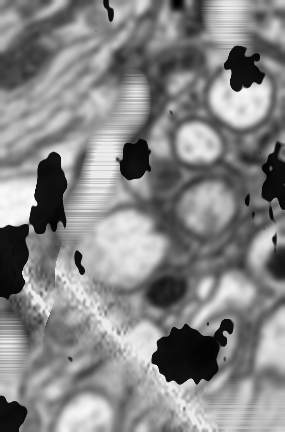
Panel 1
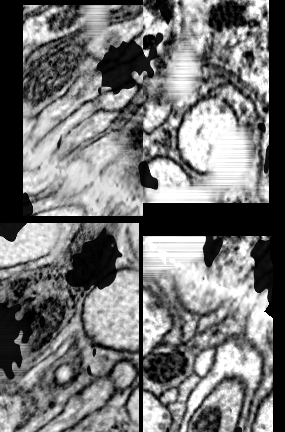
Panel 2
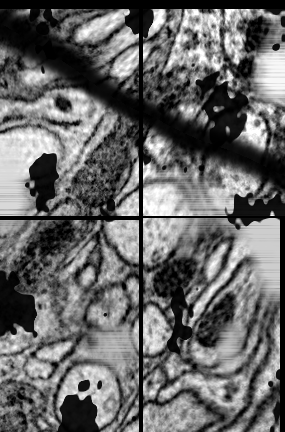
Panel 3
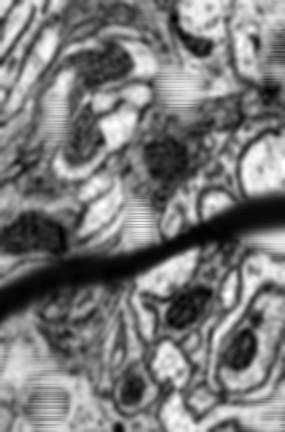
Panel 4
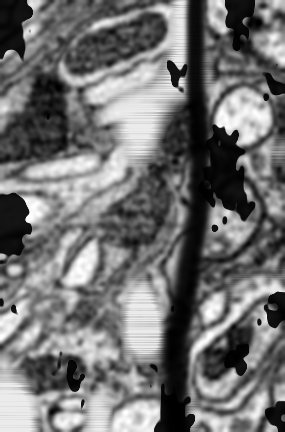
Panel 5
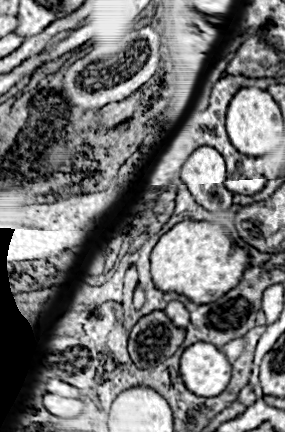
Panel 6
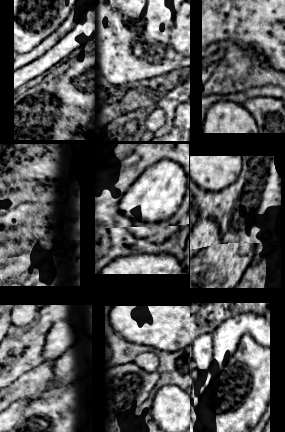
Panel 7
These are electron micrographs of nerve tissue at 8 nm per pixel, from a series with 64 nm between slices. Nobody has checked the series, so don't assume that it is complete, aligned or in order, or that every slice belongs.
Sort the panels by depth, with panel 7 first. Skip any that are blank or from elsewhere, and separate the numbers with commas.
7, 6, 5, 4, 3, 2, 1

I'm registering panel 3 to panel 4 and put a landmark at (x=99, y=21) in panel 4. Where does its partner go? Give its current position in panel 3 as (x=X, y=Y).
(x=91, y=16)

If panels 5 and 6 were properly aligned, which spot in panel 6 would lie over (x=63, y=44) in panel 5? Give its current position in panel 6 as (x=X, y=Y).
(x=67, y=64)

